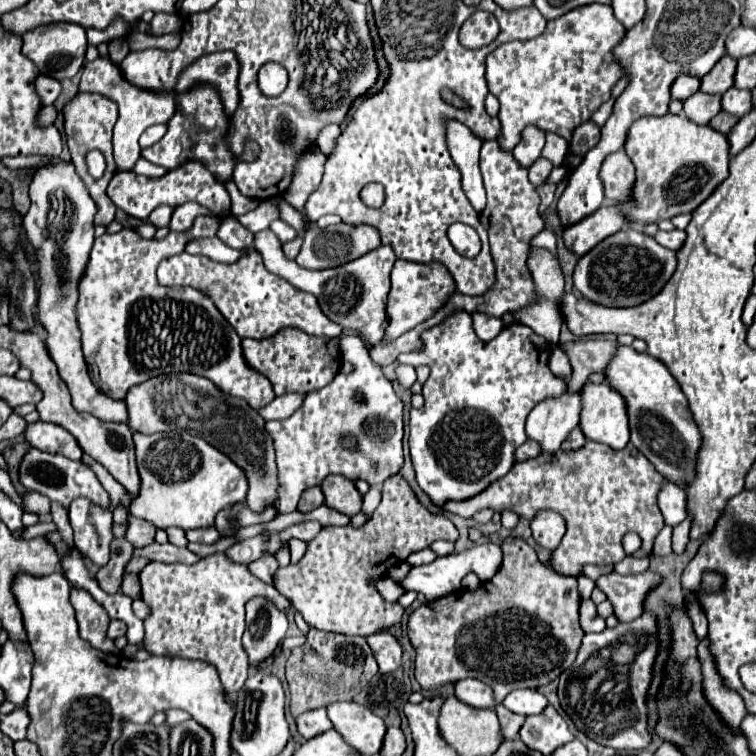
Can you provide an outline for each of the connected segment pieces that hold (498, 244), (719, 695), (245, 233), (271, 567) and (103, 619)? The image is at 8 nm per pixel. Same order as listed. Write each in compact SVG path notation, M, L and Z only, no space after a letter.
M485 140L483 146L481 146L481 174L483 174L485 190L487 190L487 206L481 212L481 222L487 226L493 262L495 262L495 268L497 268L495 286L485 296L463 296L463 294L455 292L451 296L451 300L433 318L417 324L415 328L401 334L393 342L379 342L379 344L371 346L369 354L371 354L373 362L377 362L379 366L389 366L397 360L399 354L413 352L415 348L419 348L421 346L421 340L419 340L421 332L431 328L431 326L441 324L457 308L465 310L467 314L483 312L483 314L501 318L507 312L523 310L523 308L527 308L527 306L531 306L539 300L531 274L525 274L525 270L527 270L525 250L529 250L529 242L533 240L533 236L543 230L543 220L537 212L539 196L535 192L535 186L527 180L527 170L517 164L517 160L513 158L511 152L503 152L495 140Z
M707 638L697 646L697 658L701 658L701 674L703 674L701 684L705 686L705 698L709 698L709 706L713 706L717 714L721 714L721 722L729 722L729 726L733 726L733 730L739 732L741 720L747 714L745 704L733 690L727 690L723 686L723 680L715 670L715 662L707 646L709 646Z
M233 215L225 217L217 236L229 247L243 249L252 245L254 235L243 227Z
M263 556L263 558L255 560L255 562L251 562L247 568L249 568L249 572L251 572L255 578L259 578L261 582L273 584L273 572L277 572L279 564L277 564L277 560L275 560L273 556Z
M71 588L71 604L77 612L79 636L105 654L119 654L113 640L107 638L107 626L111 618L105 614L105 608L101 608L87 590L79 588Z

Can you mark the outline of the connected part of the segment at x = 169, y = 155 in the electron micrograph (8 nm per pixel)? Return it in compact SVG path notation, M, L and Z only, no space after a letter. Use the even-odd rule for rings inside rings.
M197 86L197 88L191 88L185 94L177 94L175 116L167 122L167 126L169 126L167 134L157 144L141 150L141 156L145 160L149 160L157 166L163 166L167 170L177 168L180 162L183 162L183 158L199 160L217 176L219 182L225 182L227 178L231 178L233 168L237 164L237 158L229 152L229 146L225 142L229 118L223 112L223 106L219 102L215 88Z

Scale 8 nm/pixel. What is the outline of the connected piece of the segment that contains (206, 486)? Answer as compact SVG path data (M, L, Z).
M133 432L133 442L141 474L141 492L131 502L133 516L163 530L169 526L193 530L213 526L217 512L245 500L245 472L203 438L177 432L159 432L151 436Z

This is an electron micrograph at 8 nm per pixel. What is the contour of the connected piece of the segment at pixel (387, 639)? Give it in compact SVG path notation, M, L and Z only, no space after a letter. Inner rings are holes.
M385 630L371 634L371 636L367 636L367 644L371 646L371 650L375 654L381 674L393 672L401 666L401 646L393 634L389 634Z

